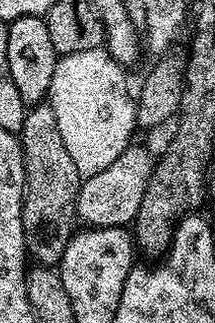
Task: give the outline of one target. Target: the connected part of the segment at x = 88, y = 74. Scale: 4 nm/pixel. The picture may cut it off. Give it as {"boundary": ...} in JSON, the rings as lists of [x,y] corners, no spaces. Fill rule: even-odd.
{"boundary":[[[106,47],[93,50],[81,50],[81,54],[59,56],[57,66],[53,70],[51,95],[49,103],[53,114],[57,114],[57,127],[61,130],[61,138],[65,141],[65,150],[69,150],[69,158],[73,158],[73,166],[77,166],[80,177],[86,178],[105,170],[132,143],[135,122],[136,101],[127,93],[127,80],[123,77],[124,69],[109,55]]]}

